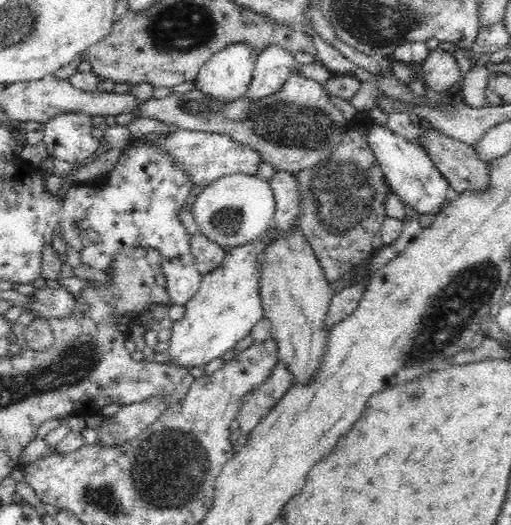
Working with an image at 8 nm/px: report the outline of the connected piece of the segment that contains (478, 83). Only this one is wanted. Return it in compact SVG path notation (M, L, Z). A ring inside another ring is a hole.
M470 57L475 63L467 73L463 74L462 89L458 96L460 101L473 109L481 109L489 105L486 91L490 82L489 76L492 73L483 64L477 62L477 57Z

